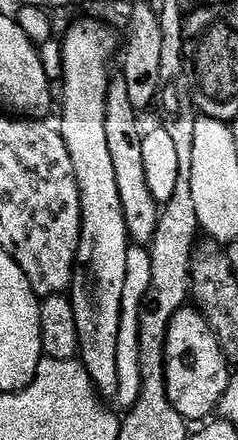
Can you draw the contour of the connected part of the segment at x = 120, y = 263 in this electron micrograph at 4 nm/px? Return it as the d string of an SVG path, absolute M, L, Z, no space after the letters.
M96 19L88 21L80 21L73 25L62 38L62 84L64 83L64 96L59 96L58 103L64 108L60 111L60 123L58 122L58 130L60 136L66 141L66 149L70 153L70 161L74 165L74 177L78 181L78 189L80 190L80 240L78 241L78 249L76 250L76 268L72 270L72 285L70 288L70 300L73 305L74 320L78 331L77 349L78 362L84 366L86 373L91 377L93 384L101 396L115 396L118 389L117 375L117 339L118 329L120 328L120 305L122 303L122 285L125 284L126 275L126 257L130 253L130 240L128 238L128 230L126 229L126 217L122 213L122 197L118 197L118 177L114 177L114 161L110 161L110 145L106 145L106 93L108 92L108 80L110 78L110 70L108 71L108 57L112 50L118 47L118 35L111 31L104 23L99 23Z

